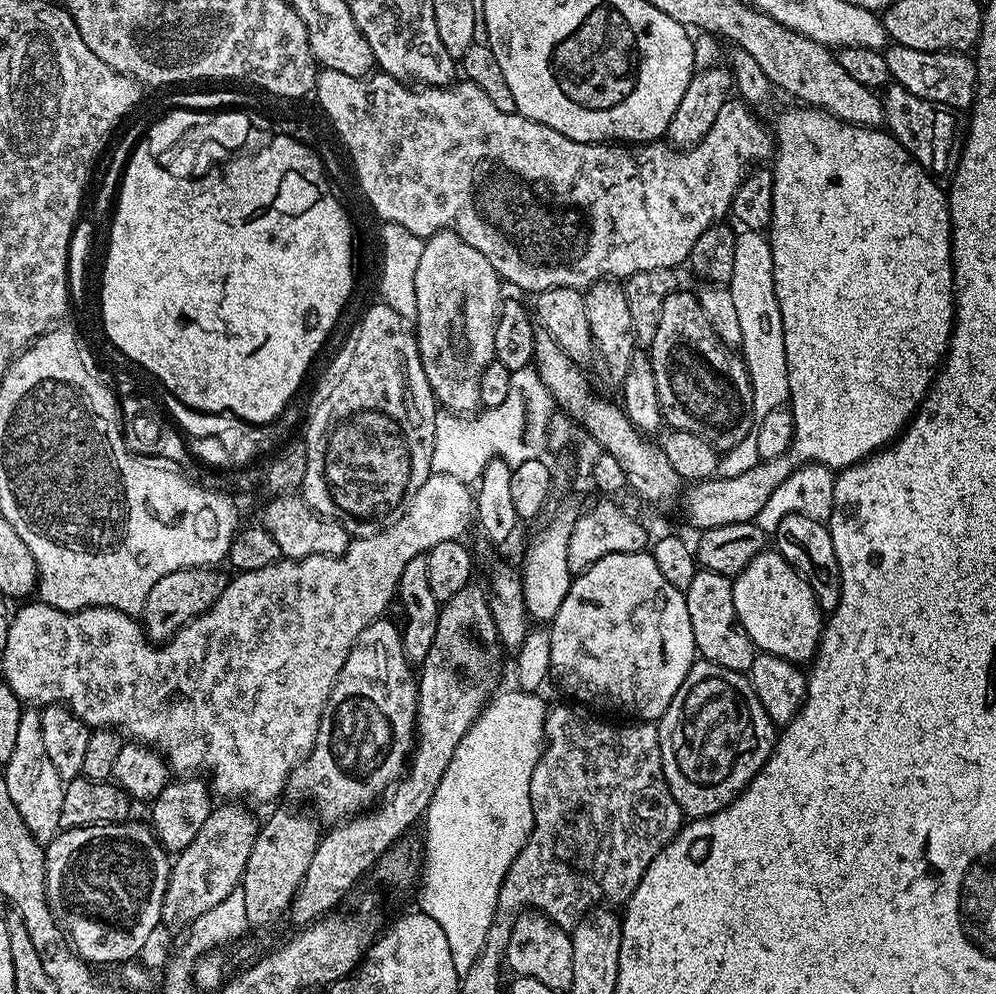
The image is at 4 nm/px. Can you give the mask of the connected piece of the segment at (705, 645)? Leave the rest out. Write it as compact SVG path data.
M698 570L688 590L684 592L684 597L686 610L690 610L690 626L694 630L697 653L718 666L726 666L726 670L746 674L754 662L758 649L753 644L750 634L746 634L734 610L732 580L722 574Z

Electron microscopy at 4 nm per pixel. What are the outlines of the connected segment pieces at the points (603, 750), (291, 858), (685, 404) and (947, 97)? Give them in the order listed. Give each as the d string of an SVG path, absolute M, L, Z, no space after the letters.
M555 706L549 707L548 717L546 718L546 722L544 723L544 735L545 737L547 737L548 741L547 743L545 743L544 752L538 758L538 766L534 766L534 774L530 778L530 802L532 803L532 809L534 810L534 826L532 827L530 838L526 842L526 846L522 846L522 850L518 854L518 858L514 858L514 862L510 866L510 870L508 871L508 873L506 874L506 878L502 882L502 890L500 891L500 902L498 908L499 911L503 913L503 915L505 912L505 914L508 915L509 918L512 918L525 910L539 910L543 912L544 915L549 916L551 920L553 920L554 923L558 925L558 927L565 930L571 930L575 928L576 925L579 924L580 921L583 920L584 917L587 916L589 912L593 911L593 909L595 909L597 906L603 904L608 906L616 906L612 904L620 904L619 906L627 905L628 900L634 894L634 890L642 882L642 874L650 866L650 862L654 862L654 858L657 856L657 854L660 853L660 851L662 851L662 849L666 847L672 839L675 838L677 832L680 831L682 827L682 813L680 811L680 807L678 806L678 802L674 802L674 798L670 794L668 783L666 782L666 778L664 777L664 771L662 770L662 754L660 753L659 727L657 727L657 725L652 722L620 723L624 724L607 724L607 722L604 720L595 720L595 718L592 716L583 716L582 713L575 712L575 710L572 708L555 708Z
M276 812L259 825L242 879L246 918L253 929L268 928L278 923L291 909L292 900L298 894L298 886L302 886L302 878L306 878L310 858L314 858L314 850L322 835L321 825L309 816L304 812Z
M677 290L662 302L662 318L650 345L654 382L658 386L658 402L663 423L672 430L698 434L721 453L740 448L742 438L754 426L752 387L743 359L714 334L714 326L706 318L699 299L685 290Z
M892 44L883 53L883 58L892 80L910 90L910 94L918 94L918 98L953 110L971 109L972 101L976 98L976 62L971 55L963 52L910 50L910 46Z

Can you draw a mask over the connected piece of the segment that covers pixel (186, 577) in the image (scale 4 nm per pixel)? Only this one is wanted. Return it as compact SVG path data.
M216 566L203 568L183 568L174 570L174 574L166 574L166 578L158 578L146 594L146 602L142 613L142 627L152 642L167 642L192 620L203 614L228 585L229 577L220 573Z

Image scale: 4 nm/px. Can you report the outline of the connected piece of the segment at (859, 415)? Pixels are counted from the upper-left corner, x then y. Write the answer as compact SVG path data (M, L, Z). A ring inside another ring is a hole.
M795 106L796 108L788 108L776 120L776 128L774 124L774 156L775 164L772 168L772 185L774 186L774 210L772 211L772 227L770 229L770 243L772 245L772 273L774 274L774 294L778 298L778 310L782 314L782 334L786 342L786 370L788 371L788 381L790 382L790 390L788 398L790 407L794 414L794 430L796 436L792 439L791 449L784 455L774 458L773 460L765 460L759 466L752 468L749 472L744 472L739 479L732 479L725 476L715 476L709 480L709 487L720 488L720 516L721 521L737 524L738 522L755 521L758 510L762 510L762 506L766 506L766 498L770 498L772 489L784 481L789 476L793 468L800 467L801 464L821 464L833 470L848 468L852 464L858 464L862 460L873 456L880 449L888 447L901 432L908 426L908 421L912 419L912 415L916 409L920 407L920 403L924 400L924 395L928 393L932 386L932 381L936 378L936 373L941 367L942 361L948 355L948 342L952 338L952 325L956 318L956 294L952 282L952 219L948 213L948 198L945 189L939 188L937 181L931 172L927 172L917 160L909 154L904 147L898 143L892 133L880 128L866 128L863 124L848 124L844 120L832 116L829 112L822 108L814 108L811 106Z

